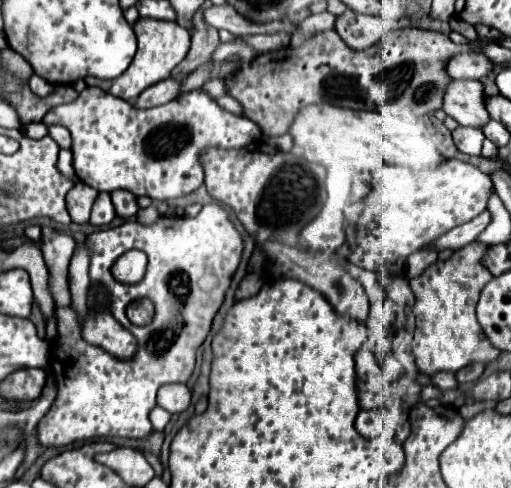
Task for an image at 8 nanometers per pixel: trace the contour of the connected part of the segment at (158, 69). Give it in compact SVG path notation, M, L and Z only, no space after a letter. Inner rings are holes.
M138 18L134 24L134 32L138 36L138 52L136 52L132 64L128 66L128 70L110 82L98 80L98 78L86 78L88 86L100 86L106 92L110 92L112 96L134 102L142 90L146 90L148 86L152 86L164 78L170 78L172 68L182 62L182 58L186 56L186 52L190 48L190 32L186 28L182 28L178 22Z

